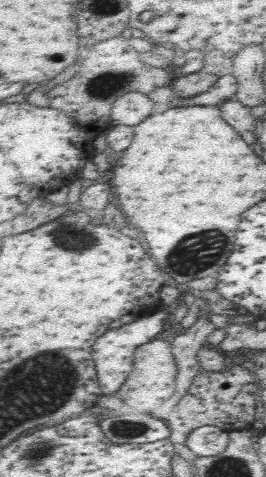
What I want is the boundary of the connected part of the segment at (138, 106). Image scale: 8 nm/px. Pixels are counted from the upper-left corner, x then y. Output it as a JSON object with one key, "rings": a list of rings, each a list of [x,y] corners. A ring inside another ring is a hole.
{"rings":[[[132,92],[114,101],[107,123],[135,126],[146,117],[150,117],[152,109],[154,109],[154,102],[146,94]]]}

